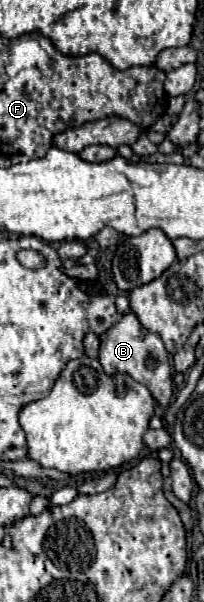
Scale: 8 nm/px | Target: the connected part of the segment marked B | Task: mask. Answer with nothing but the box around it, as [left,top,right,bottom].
[99,312,173,408]

